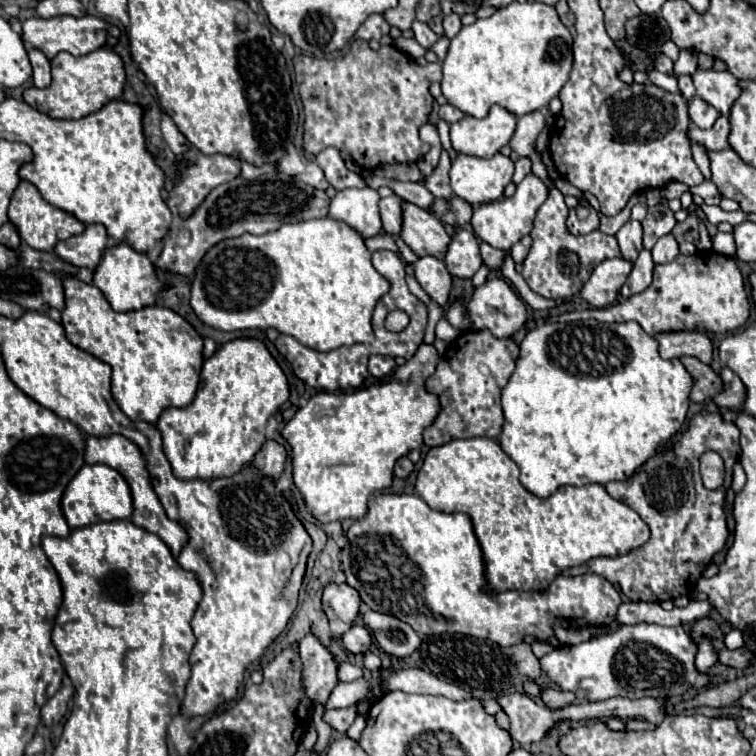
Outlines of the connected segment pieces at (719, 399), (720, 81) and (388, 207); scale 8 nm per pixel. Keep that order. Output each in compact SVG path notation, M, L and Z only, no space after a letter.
M723 368L719 372L719 376L723 380L723 390L713 398L713 402L719 408L741 410L743 408L743 402L745 402L745 386L743 386L743 382L729 368Z
M697 70L691 74L693 84L697 88L697 96L715 106L719 112L727 114L733 106L733 102L741 96L743 88L739 86L739 80L729 72L717 72L717 70Z
M395 194L389 198L381 198L379 212L381 212L383 230L391 236L399 236L403 230L403 200Z

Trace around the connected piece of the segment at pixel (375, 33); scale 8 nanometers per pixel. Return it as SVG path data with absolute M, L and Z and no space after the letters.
M371 14L371 16L361 24L361 28L357 30L357 36L363 38L363 40L371 40L371 38L381 40L381 36L389 34L389 30L391 30L391 26L389 26L389 22L387 22L381 14Z

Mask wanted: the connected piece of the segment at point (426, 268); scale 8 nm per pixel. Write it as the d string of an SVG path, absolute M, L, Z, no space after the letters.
M433 256L419 258L415 264L415 278L433 302L437 302L439 306L445 306L449 302L451 274L447 272L447 268L441 260L437 260Z

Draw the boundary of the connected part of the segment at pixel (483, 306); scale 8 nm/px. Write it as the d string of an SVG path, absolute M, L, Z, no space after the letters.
M493 278L479 286L467 306L473 330L489 328L499 338L513 336L527 320L523 300L503 278Z

